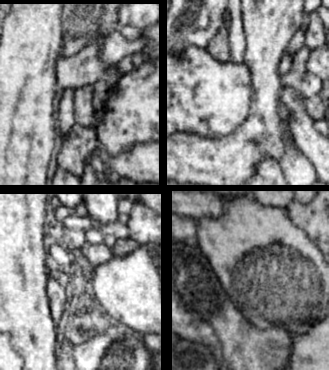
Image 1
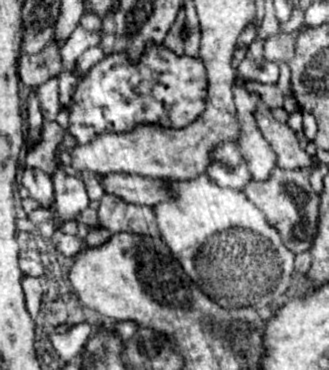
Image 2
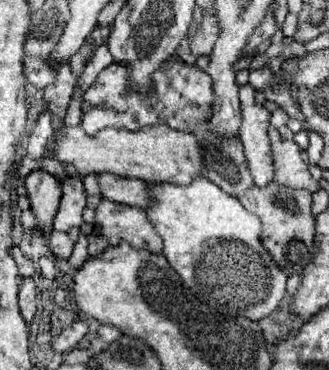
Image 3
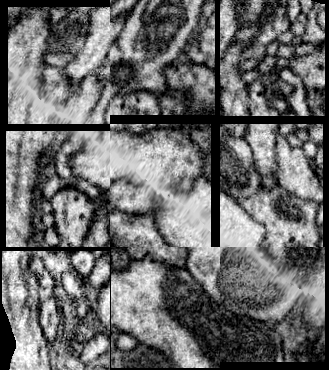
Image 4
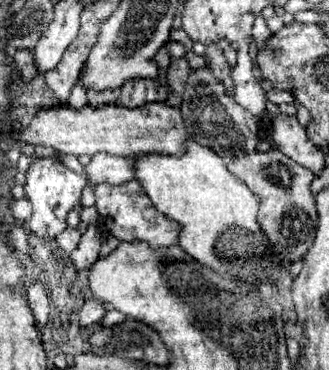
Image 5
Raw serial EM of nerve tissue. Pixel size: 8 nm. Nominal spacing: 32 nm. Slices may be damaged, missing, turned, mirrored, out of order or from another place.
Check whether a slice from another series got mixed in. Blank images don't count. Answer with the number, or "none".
none

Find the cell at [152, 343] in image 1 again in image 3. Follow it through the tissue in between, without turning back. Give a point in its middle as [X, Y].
[109, 335]

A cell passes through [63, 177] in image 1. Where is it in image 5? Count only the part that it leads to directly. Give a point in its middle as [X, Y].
[54, 190]

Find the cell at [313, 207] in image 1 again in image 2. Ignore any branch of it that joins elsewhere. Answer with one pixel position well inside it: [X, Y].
[290, 205]

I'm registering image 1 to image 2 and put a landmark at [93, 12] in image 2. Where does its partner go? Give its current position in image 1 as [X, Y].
[131, 20]

